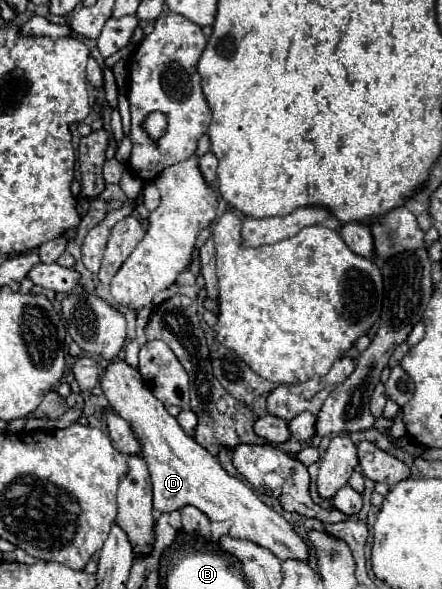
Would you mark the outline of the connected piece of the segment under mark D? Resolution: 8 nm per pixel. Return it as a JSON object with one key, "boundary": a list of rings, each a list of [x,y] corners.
{"boundary":[[[115,360],[105,370],[101,386],[111,408],[129,422],[135,438],[141,444],[141,456],[149,466],[153,482],[155,510],[173,512],[183,508],[185,504],[191,504],[211,520],[233,520],[233,538],[251,540],[263,548],[269,548],[279,560],[307,560],[307,544],[299,534],[295,534],[291,524],[265,502],[261,502],[245,482],[229,476],[203,446],[199,446],[191,436],[183,432],[177,418],[173,418],[165,410],[165,406],[145,388],[137,368],[131,368],[127,362]]]}

